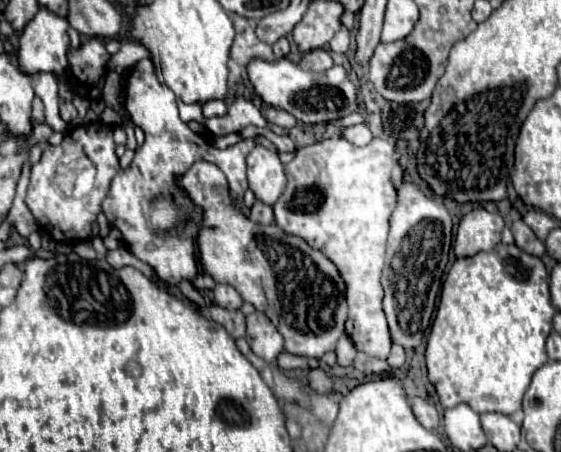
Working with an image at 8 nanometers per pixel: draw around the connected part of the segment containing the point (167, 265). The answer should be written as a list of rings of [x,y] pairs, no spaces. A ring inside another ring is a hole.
[[[149,58],[141,60],[125,80],[125,108],[129,112],[131,122],[135,126],[141,126],[141,130],[145,132],[145,142],[135,152],[133,162],[113,178],[111,190],[107,198],[103,200],[103,214],[107,216],[107,220],[111,220],[115,228],[121,230],[125,248],[131,254],[135,254],[139,260],[151,264],[161,280],[175,286],[181,280],[191,282],[203,270],[199,264],[199,248],[195,246],[195,238],[179,238],[175,234],[163,234],[163,238],[159,238],[157,234],[151,234],[147,218],[141,212],[141,200],[143,198],[151,200],[155,196],[161,196],[163,192],[173,192],[173,198],[175,198],[175,192],[181,192],[177,178],[183,176],[197,160],[207,160],[207,162],[217,164],[221,172],[227,176],[231,196],[235,200],[243,198],[247,190],[245,156],[255,146],[255,138],[241,140],[221,150],[209,144],[203,136],[195,134],[179,118],[177,98],[165,84],[159,82],[155,74],[155,66]]]

